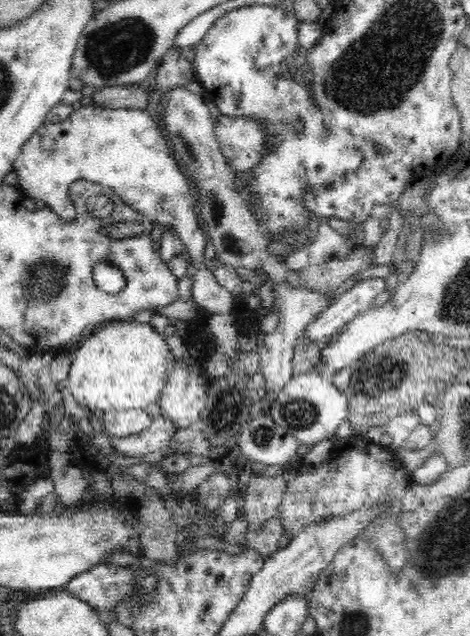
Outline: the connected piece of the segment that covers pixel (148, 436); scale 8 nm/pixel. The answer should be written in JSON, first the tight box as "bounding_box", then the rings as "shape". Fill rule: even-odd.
{"bounding_box":[109,414,179,457],"shape":[[[157,414],[141,434],[125,438],[109,437],[109,442],[111,448],[121,456],[145,457],[149,453],[161,452],[167,455],[171,440],[179,429],[163,414]]]}

